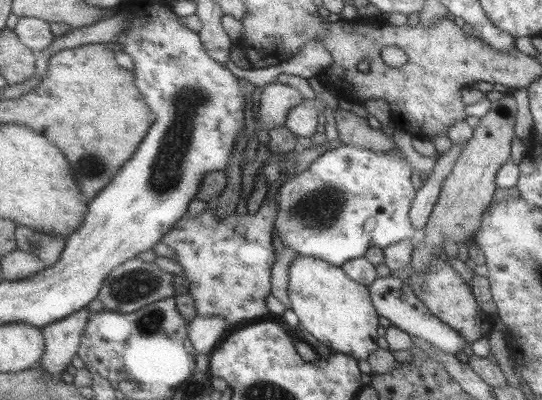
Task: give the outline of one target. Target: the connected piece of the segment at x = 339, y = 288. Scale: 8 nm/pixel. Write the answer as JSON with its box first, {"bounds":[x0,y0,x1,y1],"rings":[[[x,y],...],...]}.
{"bounds":[287,253,379,360],"rings":[[[297,253],[296,258],[288,266],[287,296],[290,301],[290,310],[299,320],[298,326],[304,328],[324,346],[347,354],[356,360],[366,360],[367,356],[378,348],[376,338],[379,336],[376,328],[379,326],[379,314],[372,306],[368,287],[348,278],[338,266],[330,266],[328,262]]]}

